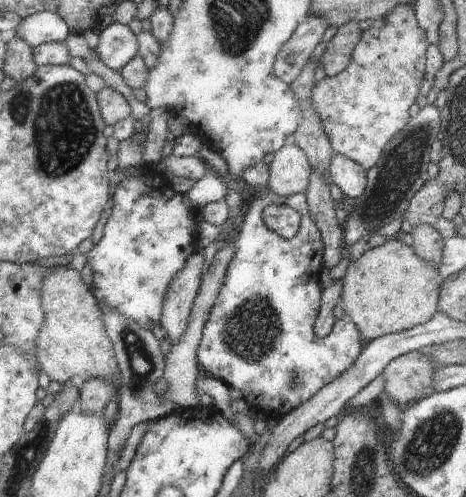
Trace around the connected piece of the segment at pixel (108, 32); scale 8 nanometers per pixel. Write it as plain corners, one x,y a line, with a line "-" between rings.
115,22
101,33
96,51
106,66
121,72
141,54
141,41
128,25

